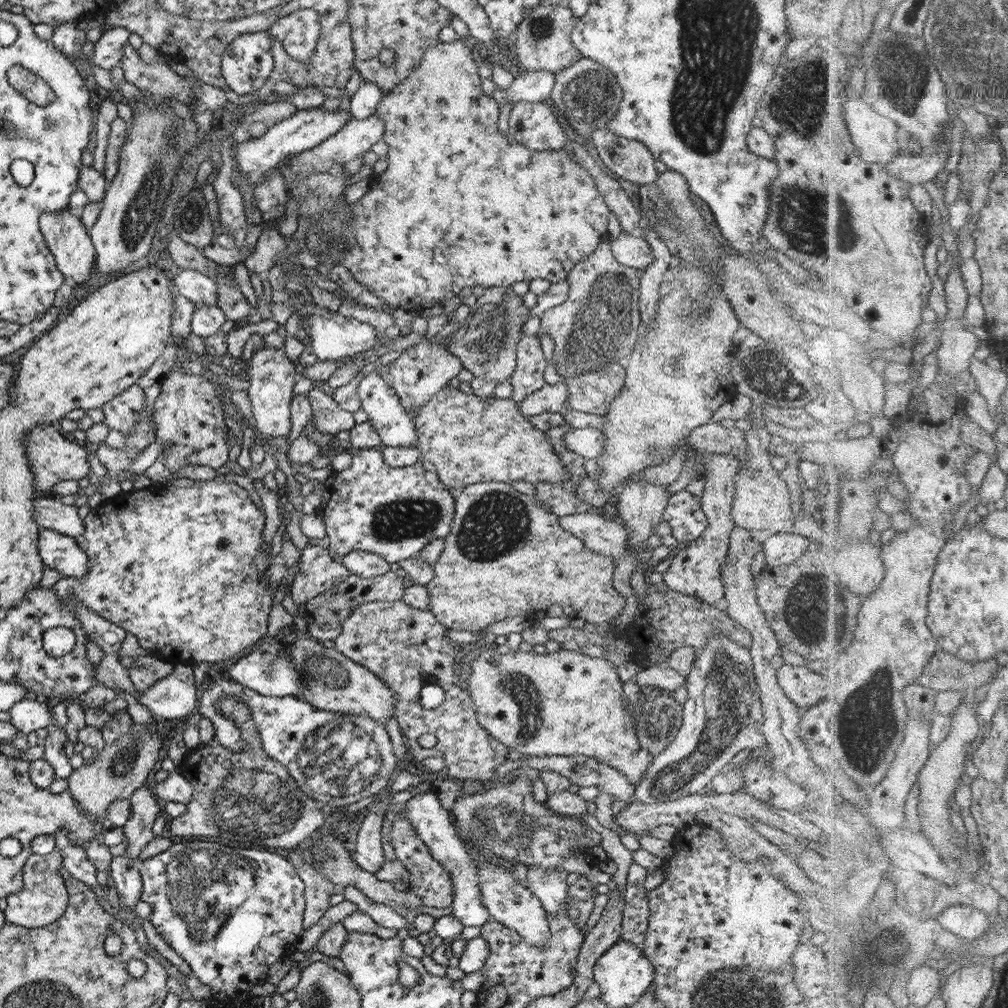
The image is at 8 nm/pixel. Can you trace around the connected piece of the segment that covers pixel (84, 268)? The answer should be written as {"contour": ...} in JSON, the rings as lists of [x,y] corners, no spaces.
{"contour":[[[69,211],[43,212],[39,214],[38,229],[45,240],[54,264],[61,276],[73,285],[81,284],[95,272],[95,252],[91,245],[88,232],[79,218]]]}

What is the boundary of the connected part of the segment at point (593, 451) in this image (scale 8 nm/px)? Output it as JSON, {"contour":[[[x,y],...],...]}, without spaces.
{"contour":[[[591,426],[571,429],[569,432],[564,432],[562,436],[562,444],[567,450],[572,450],[583,459],[587,458],[591,461],[595,461],[604,452],[605,441],[601,430]]]}

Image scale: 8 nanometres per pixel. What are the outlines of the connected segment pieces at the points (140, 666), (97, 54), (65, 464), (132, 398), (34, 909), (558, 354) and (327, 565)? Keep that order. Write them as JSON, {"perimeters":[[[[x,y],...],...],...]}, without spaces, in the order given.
{"perimeters":[[[[145,654],[143,657],[136,657],[127,670],[127,676],[131,686],[137,694],[149,690],[157,680],[171,673],[174,663],[163,660],[158,656]]],[[[121,26],[103,30],[99,39],[87,48],[89,61],[93,65],[110,70],[120,64],[122,46],[126,44],[130,32]]],[[[40,424],[24,432],[24,454],[33,473],[34,490],[51,490],[54,484],[63,480],[81,480],[88,476],[90,469],[87,463],[85,448],[61,437],[57,425]]],[[[134,384],[121,394],[114,396],[102,406],[103,423],[108,429],[117,430],[125,437],[131,434],[134,424],[138,422],[138,412],[144,408],[144,390]]],[[[57,848],[43,856],[31,853],[31,856],[26,858],[22,868],[21,890],[5,897],[6,904],[3,910],[5,922],[25,928],[37,928],[57,920],[63,914],[68,896],[64,881],[57,873],[62,866],[62,860],[62,854]]],[[[605,239],[600,241],[599,244],[597,244],[597,248],[593,249],[593,252],[588,255],[589,256],[587,256],[583,261],[577,262],[577,264],[571,268],[570,275],[573,283],[568,286],[566,299],[561,304],[542,312],[539,316],[540,329],[536,336],[541,337],[542,333],[547,332],[547,335],[549,335],[552,339],[553,354],[551,362],[556,373],[562,378],[565,376],[576,376],[576,374],[580,374],[580,372],[586,372],[586,369],[592,370],[594,367],[599,368],[599,366],[605,364],[622,364],[627,362],[632,356],[631,352],[633,346],[635,345],[635,336],[637,336],[637,332],[639,331],[640,314],[638,312],[637,269],[634,267],[622,266],[621,264],[617,263],[613,259],[613,253],[610,251],[609,244],[607,244]]],[[[307,544],[300,552],[298,571],[291,578],[292,602],[300,608],[306,600],[337,586],[349,575],[343,564],[334,562],[324,544]]]]}

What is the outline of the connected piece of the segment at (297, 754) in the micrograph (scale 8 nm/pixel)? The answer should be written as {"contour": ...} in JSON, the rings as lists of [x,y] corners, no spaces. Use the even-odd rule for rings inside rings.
{"contour":[[[219,676],[209,682],[205,690],[200,690],[198,695],[198,705],[196,712],[201,718],[209,720],[213,725],[215,743],[219,747],[231,751],[231,753],[241,753],[243,741],[241,733],[235,727],[235,723],[229,717],[223,717],[215,704],[223,698],[223,695],[235,695],[239,702],[242,702],[249,708],[249,716],[258,730],[258,738],[264,753],[273,762],[281,764],[287,772],[294,778],[298,784],[299,790],[304,792],[308,797],[319,801],[319,808],[328,804],[332,810],[339,808],[340,805],[355,804],[358,800],[367,800],[367,796],[374,796],[379,790],[388,788],[387,782],[393,776],[395,770],[395,761],[397,760],[392,752],[392,744],[388,734],[383,726],[367,717],[359,715],[343,715],[330,711],[321,711],[311,706],[307,702],[297,697],[289,696],[288,698],[267,698],[261,696],[241,686],[235,684],[229,677]]]}

